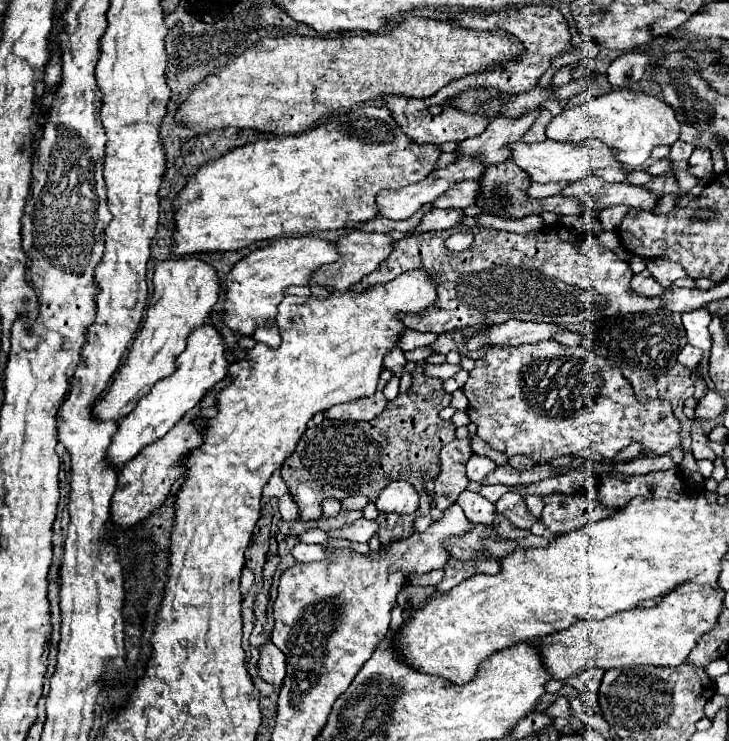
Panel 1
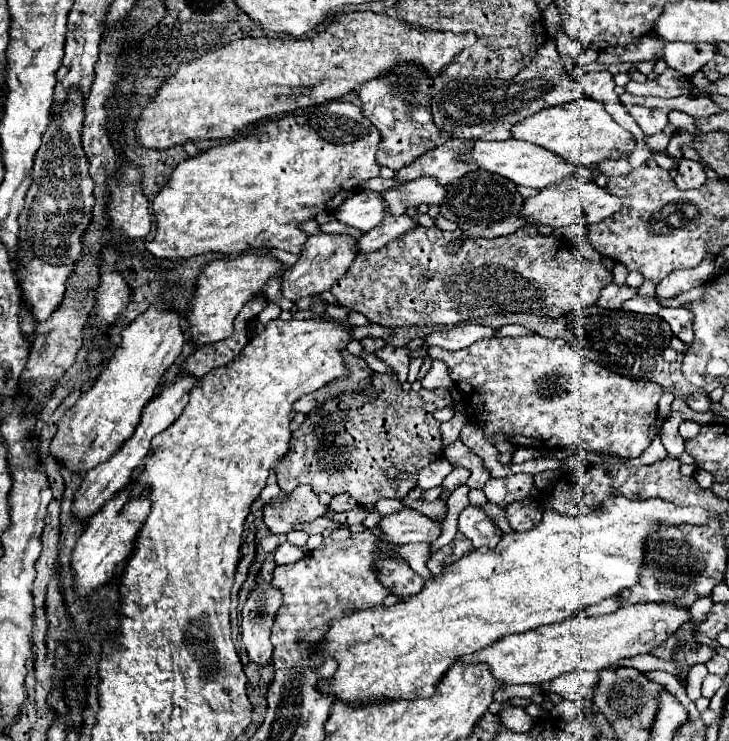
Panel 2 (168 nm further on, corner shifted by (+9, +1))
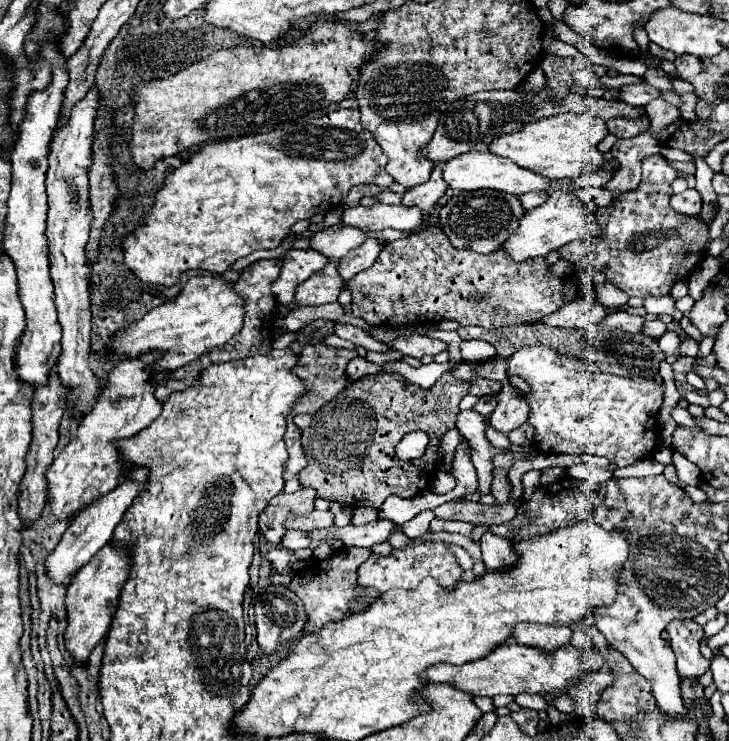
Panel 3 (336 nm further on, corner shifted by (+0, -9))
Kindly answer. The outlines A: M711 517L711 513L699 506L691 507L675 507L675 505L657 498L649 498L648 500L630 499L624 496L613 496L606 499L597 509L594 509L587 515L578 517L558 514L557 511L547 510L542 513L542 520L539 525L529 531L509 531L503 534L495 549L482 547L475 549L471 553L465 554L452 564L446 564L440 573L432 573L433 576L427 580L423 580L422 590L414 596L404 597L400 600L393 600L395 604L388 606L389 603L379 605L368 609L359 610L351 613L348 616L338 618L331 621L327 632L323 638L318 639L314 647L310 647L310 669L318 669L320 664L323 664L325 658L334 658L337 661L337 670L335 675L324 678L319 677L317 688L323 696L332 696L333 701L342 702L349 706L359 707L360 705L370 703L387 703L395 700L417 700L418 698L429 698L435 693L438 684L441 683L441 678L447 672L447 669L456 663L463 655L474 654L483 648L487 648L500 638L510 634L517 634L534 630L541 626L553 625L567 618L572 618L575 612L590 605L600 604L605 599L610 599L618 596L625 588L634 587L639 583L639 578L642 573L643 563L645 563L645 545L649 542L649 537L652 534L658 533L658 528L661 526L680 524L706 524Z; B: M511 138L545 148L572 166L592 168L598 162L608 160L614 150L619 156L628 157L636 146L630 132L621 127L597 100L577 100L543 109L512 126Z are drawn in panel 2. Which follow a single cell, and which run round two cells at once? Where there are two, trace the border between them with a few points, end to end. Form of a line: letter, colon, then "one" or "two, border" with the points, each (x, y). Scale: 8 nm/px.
A: one
B: one

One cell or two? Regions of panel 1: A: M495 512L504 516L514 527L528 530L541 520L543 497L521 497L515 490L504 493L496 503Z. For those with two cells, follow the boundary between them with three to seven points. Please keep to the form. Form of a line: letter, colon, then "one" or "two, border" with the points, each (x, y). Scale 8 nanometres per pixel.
A: two, border (523, 498), (527, 510), (539, 519)

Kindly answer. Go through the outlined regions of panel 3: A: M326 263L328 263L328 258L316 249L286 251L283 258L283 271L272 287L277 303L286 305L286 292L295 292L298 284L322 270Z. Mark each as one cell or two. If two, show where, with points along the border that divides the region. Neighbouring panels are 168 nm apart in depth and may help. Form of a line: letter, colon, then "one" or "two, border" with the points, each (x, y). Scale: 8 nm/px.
A: one

